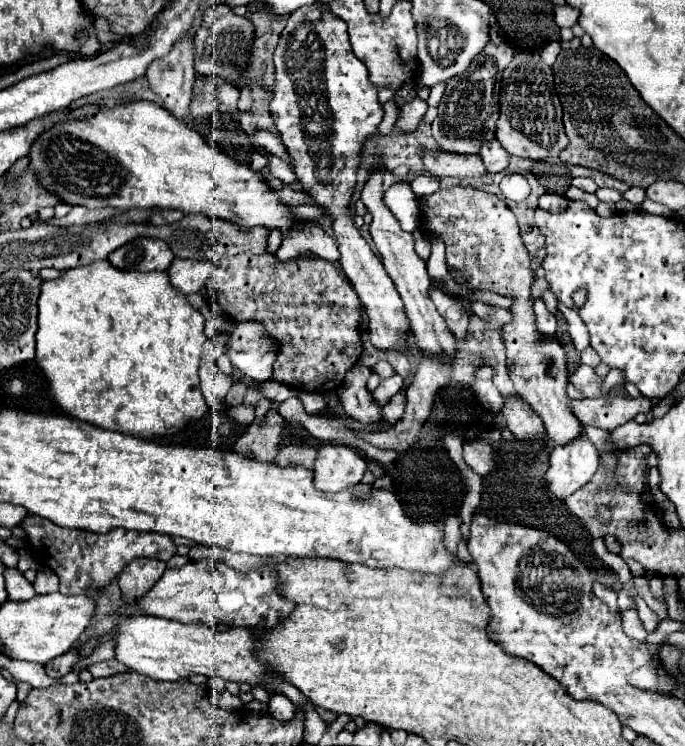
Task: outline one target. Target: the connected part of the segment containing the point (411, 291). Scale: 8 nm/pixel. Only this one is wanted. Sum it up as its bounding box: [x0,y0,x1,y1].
[360,166,456,356]

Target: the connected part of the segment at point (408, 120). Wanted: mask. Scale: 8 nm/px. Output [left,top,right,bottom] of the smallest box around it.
[398,98,428,130]

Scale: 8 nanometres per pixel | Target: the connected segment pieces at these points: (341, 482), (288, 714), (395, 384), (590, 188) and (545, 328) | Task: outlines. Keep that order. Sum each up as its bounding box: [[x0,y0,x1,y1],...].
[[314,444,366,492],[268,692,296,720],[372,374,404,404],[571,177,598,193],[534,298,556,336]]

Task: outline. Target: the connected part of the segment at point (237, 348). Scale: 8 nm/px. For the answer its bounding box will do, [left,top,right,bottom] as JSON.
[224,322,274,382]

